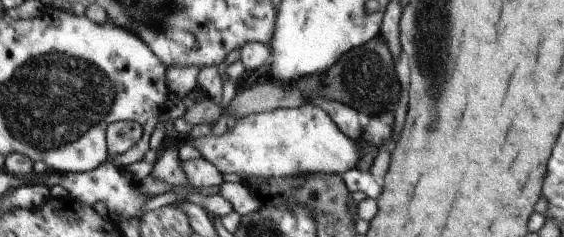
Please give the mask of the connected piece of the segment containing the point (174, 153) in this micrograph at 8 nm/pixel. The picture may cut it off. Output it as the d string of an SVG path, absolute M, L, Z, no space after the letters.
M175 141L171 144L169 144L169 142L165 143L166 146L162 148L161 156L154 164L151 175L171 185L191 187L192 185L189 178L186 177L182 170L179 147Z

